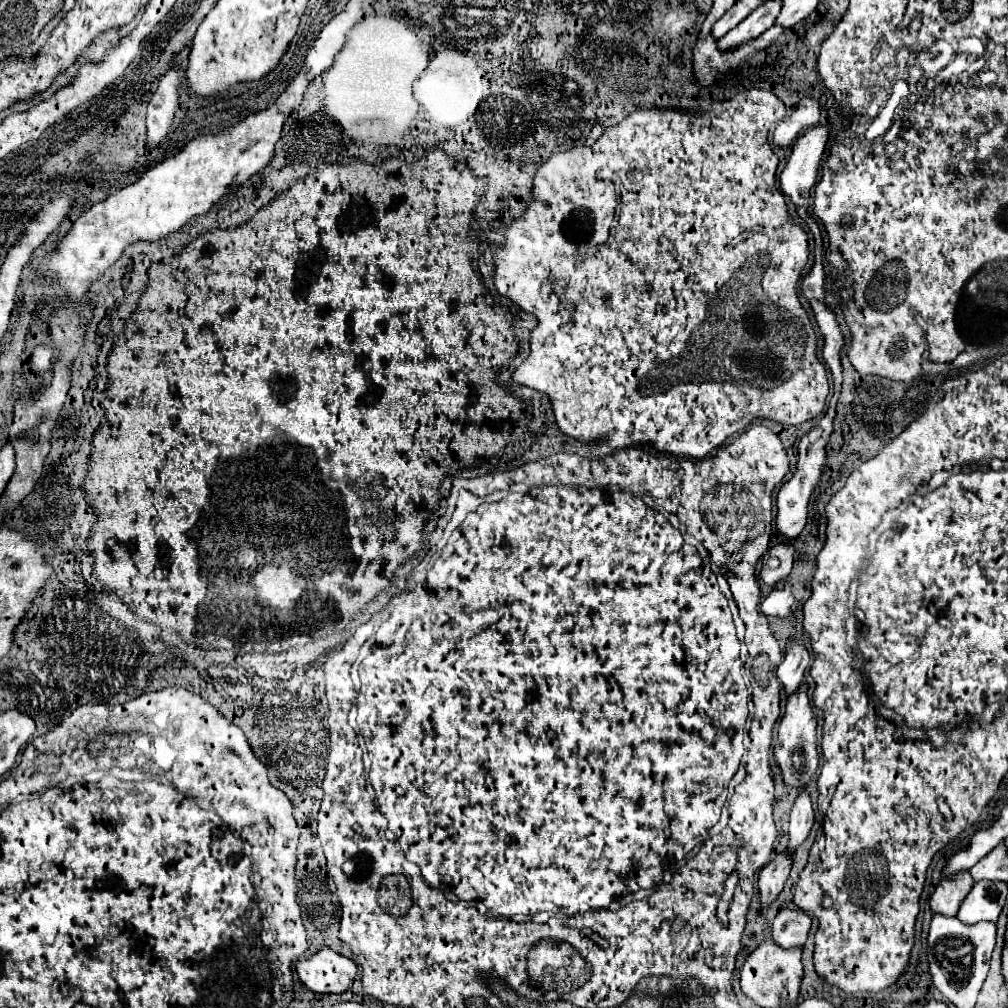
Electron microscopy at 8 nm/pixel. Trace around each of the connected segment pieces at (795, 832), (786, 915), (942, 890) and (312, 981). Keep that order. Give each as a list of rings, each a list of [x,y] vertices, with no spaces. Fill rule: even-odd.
[[[801,792],[795,798],[795,806],[791,810],[791,826],[789,826],[789,844],[787,844],[787,854],[791,856],[801,842],[809,836],[813,826],[813,808],[811,808],[811,798],[807,792]]]
[[[783,908],[773,920],[771,938],[775,938],[775,944],[779,944],[781,948],[803,948],[809,928],[811,928],[809,914],[801,910]]]
[[[963,872],[959,880],[941,880],[931,896],[931,910],[937,914],[955,916],[959,912],[959,904],[963,902],[963,896],[971,892],[971,884],[975,884],[975,880],[969,872]]]
[[[321,948],[313,958],[297,962],[297,974],[317,996],[343,994],[353,986],[357,966],[331,948]]]

